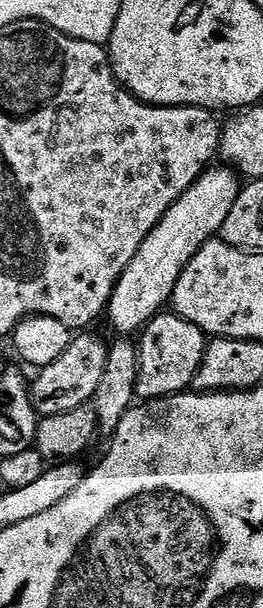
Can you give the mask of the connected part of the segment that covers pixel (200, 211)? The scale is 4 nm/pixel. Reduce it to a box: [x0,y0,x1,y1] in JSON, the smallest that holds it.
[105,168,241,335]

